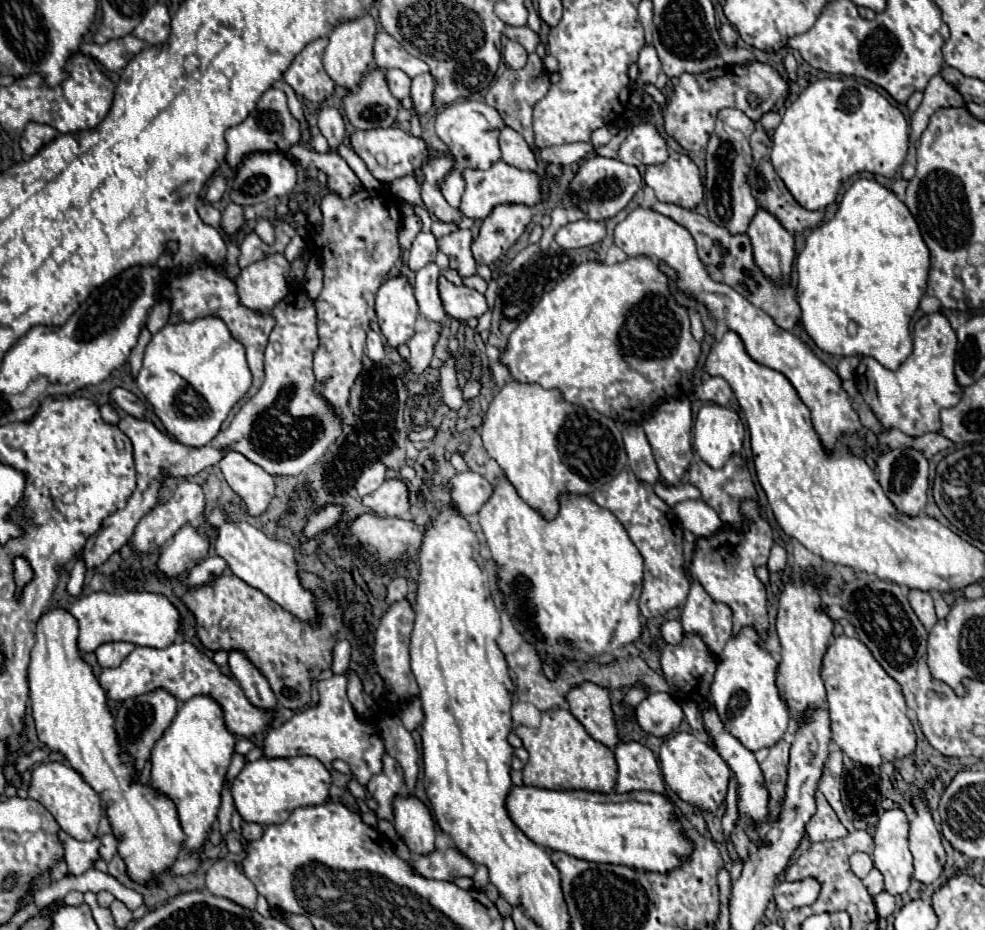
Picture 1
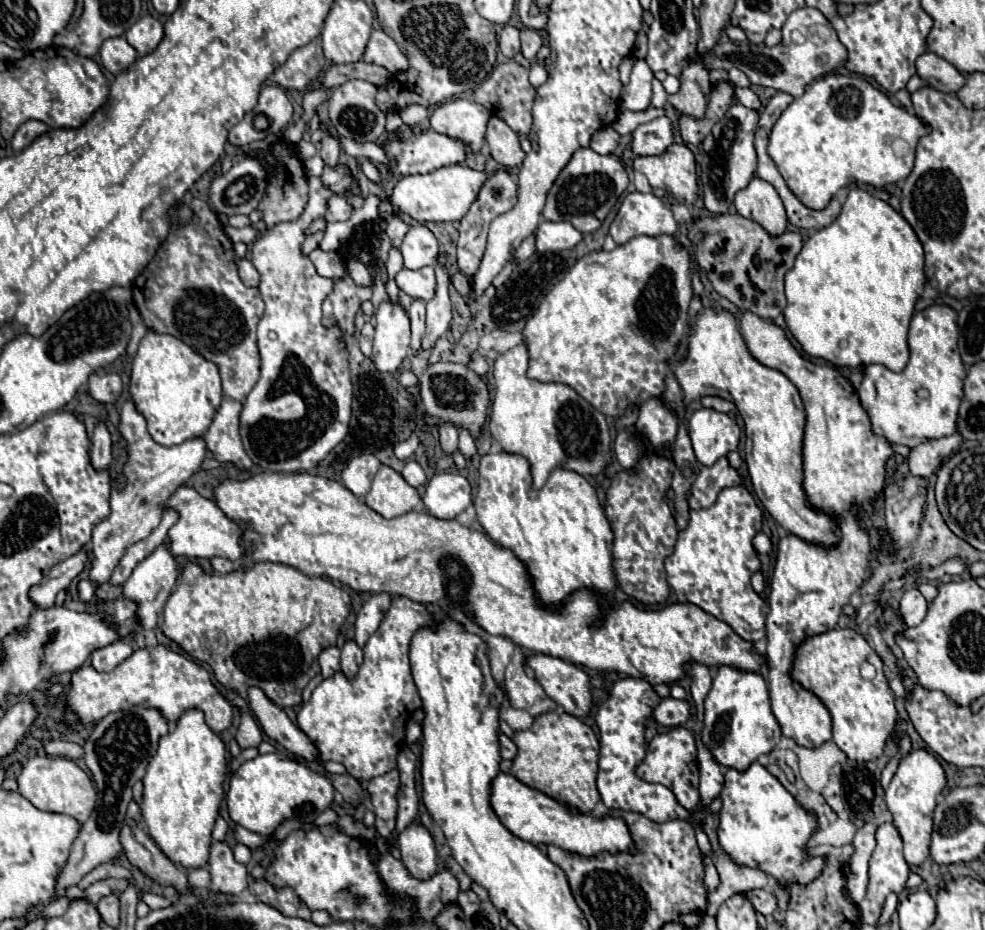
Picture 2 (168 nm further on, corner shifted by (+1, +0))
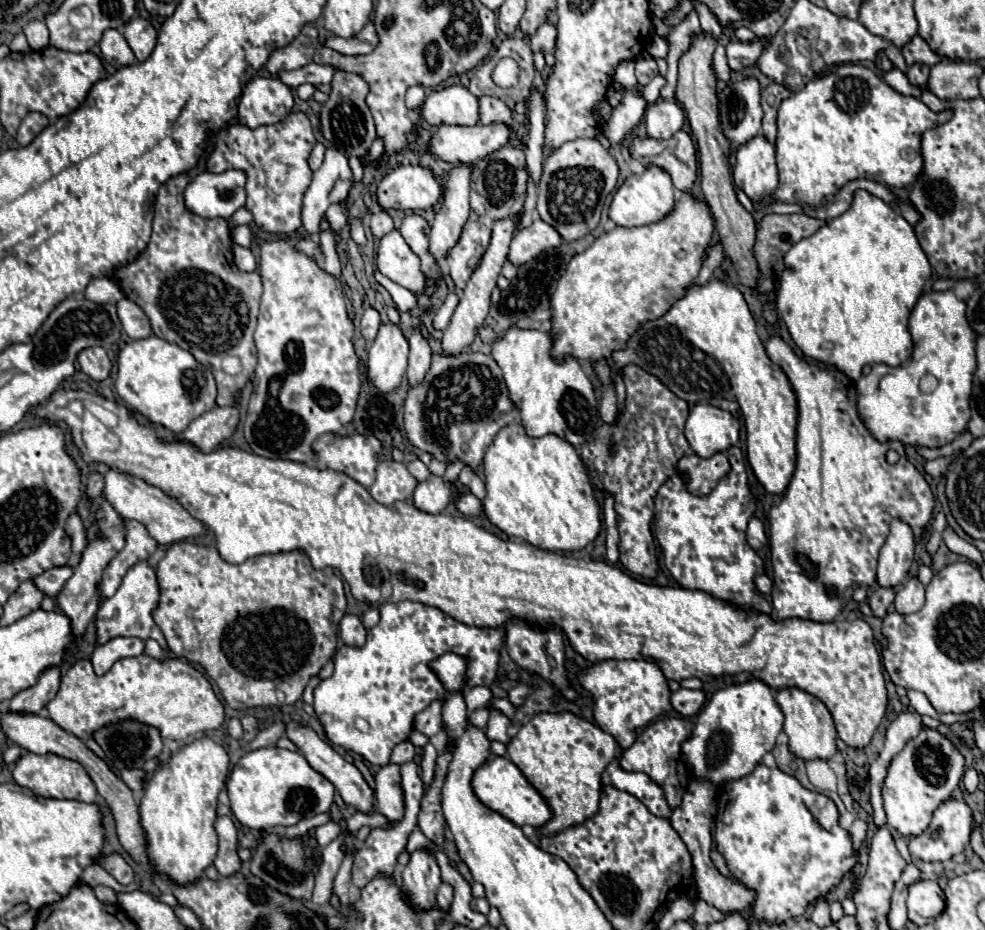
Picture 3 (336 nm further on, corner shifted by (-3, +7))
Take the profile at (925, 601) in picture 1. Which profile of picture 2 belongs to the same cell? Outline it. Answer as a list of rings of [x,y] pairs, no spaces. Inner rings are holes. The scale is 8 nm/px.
[[[908,588],[900,600],[900,614],[906,626],[918,626],[928,612],[928,602],[918,588]]]

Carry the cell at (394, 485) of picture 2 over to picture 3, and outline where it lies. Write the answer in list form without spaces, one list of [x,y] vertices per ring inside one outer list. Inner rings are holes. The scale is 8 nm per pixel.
[[[382,461],[376,467],[376,481],[370,487],[370,495],[382,505],[392,505],[394,501],[408,501],[416,485],[418,481],[404,463]]]

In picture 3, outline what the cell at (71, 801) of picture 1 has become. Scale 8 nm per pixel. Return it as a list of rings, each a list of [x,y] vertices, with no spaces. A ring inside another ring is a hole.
[[[26,753],[24,757],[20,757],[14,765],[12,777],[18,785],[30,789],[32,793],[40,795],[40,797],[54,797],[54,799],[76,799],[76,801],[86,801],[86,803],[94,803],[96,801],[96,785],[90,779],[90,775],[86,773],[86,769],[72,759],[64,759],[52,753],[46,755],[36,755],[36,753]]]

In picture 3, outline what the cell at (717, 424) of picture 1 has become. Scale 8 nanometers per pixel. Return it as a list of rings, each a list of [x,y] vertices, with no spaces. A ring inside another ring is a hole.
[[[708,403],[694,405],[684,427],[684,435],[698,457],[712,457],[736,445],[739,431],[740,422],[736,417]]]

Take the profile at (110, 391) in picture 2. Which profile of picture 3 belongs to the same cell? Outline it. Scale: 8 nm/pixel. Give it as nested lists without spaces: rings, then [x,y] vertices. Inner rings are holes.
[[[86,347],[78,353],[78,363],[80,363],[80,369],[92,377],[94,381],[102,381],[110,375],[110,369],[112,369],[112,363],[106,355],[106,351],[102,347]]]

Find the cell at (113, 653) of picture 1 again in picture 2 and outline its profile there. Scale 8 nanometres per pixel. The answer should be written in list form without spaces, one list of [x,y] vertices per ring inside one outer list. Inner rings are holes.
[[[118,640],[116,644],[108,644],[104,648],[98,648],[96,652],[92,652],[92,666],[98,672],[110,672],[112,668],[116,668],[120,662],[124,662],[130,654],[132,654],[132,646],[124,640]]]

